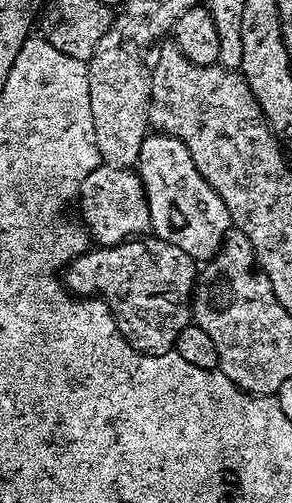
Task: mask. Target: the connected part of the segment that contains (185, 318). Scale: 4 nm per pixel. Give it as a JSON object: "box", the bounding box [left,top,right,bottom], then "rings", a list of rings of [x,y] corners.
{"box":[68,236,198,354],"rings":[[[139,236],[133,240],[119,242],[117,246],[108,246],[105,248],[96,248],[91,252],[87,252],[82,257],[74,260],[73,264],[69,267],[68,275],[70,274],[70,282],[68,278],[68,286],[75,295],[78,296],[101,296],[103,299],[109,300],[111,303],[116,304],[116,314],[119,319],[124,323],[125,329],[132,335],[132,341],[143,354],[169,354],[178,345],[178,337],[180,332],[184,332],[184,328],[191,325],[192,322],[192,306],[190,310],[190,297],[194,294],[194,281],[198,278],[198,270],[196,267],[195,259],[190,257],[188,252],[184,252],[179,246],[174,245],[173,242],[162,238],[150,238],[151,236]]]}

